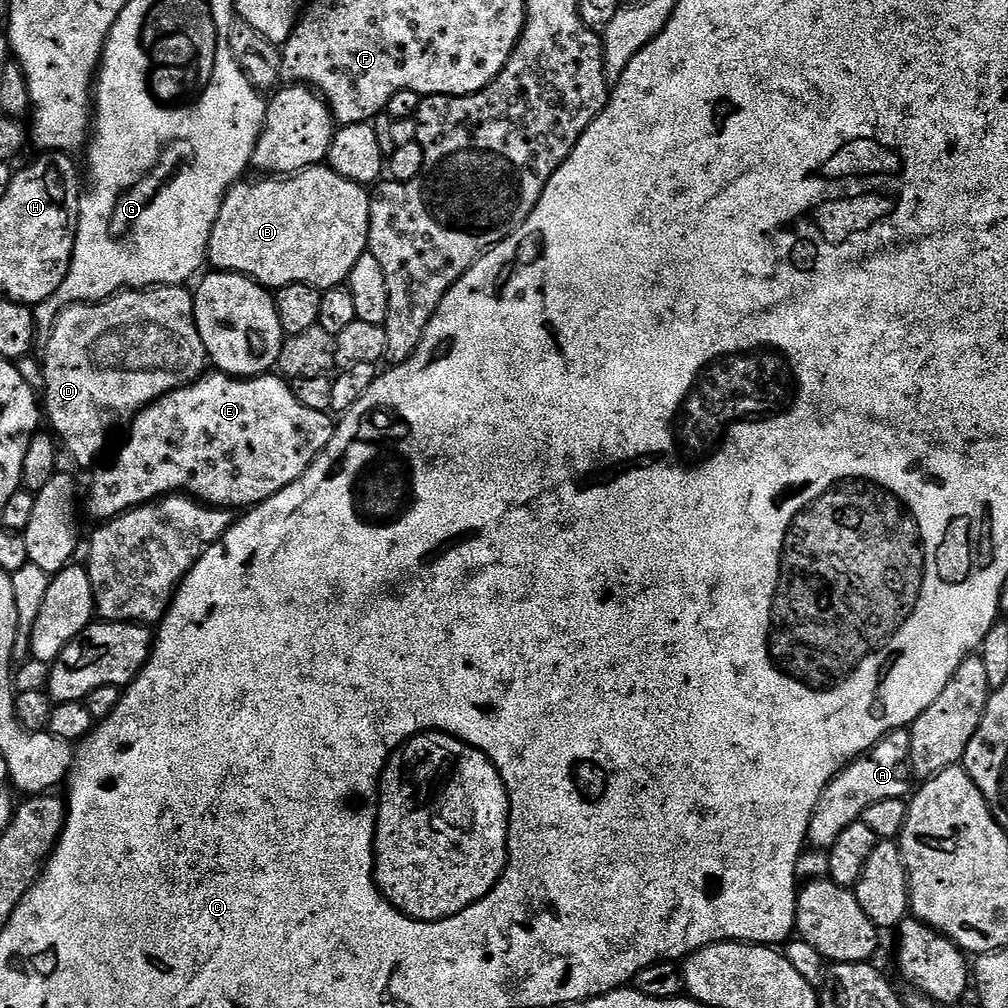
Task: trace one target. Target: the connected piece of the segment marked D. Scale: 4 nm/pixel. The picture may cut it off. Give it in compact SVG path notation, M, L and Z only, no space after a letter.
M179 284L125 290L97 304L72 304L56 316L56 325L46 344L42 408L47 423L48 420L52 423L51 431L58 437L63 451L88 469L97 463L95 460L103 454L108 439L119 428L127 429L148 404L200 379L210 364L194 318L193 293Z

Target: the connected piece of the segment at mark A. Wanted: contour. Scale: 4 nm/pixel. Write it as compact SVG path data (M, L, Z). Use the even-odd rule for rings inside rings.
M901 730L883 736L878 743L852 761L838 773L826 786L822 798L812 815L808 827L807 843L813 849L827 850L838 842L838 834L846 830L855 820L861 819L864 812L874 802L882 802L882 798L905 799L909 795L910 781L910 731ZM908 792L908 793L907 793Z

